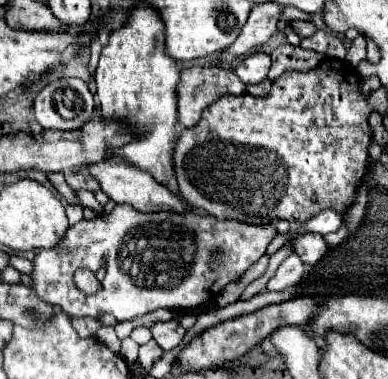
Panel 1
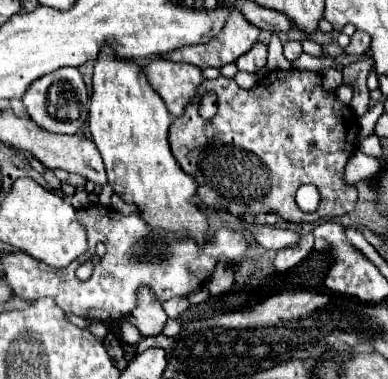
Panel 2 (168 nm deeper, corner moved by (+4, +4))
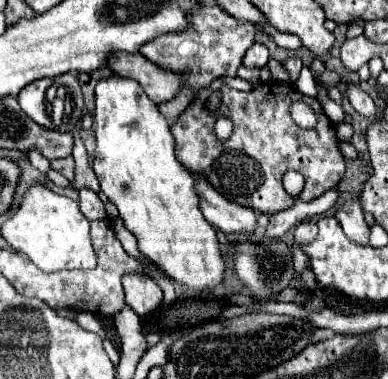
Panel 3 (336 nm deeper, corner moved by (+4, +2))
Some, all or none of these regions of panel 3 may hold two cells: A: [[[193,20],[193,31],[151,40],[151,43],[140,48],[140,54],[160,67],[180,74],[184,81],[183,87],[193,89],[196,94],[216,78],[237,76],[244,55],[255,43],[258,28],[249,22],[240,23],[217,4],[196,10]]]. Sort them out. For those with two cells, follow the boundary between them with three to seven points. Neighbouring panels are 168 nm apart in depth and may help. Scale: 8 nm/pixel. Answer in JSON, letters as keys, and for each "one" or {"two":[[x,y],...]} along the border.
{"A":"one"}

